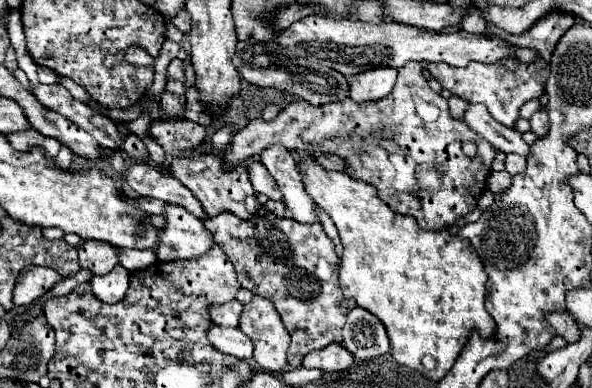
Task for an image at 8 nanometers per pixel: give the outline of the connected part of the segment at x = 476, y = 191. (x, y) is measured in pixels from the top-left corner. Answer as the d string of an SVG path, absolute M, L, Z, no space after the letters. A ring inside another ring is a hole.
M419 62L399 68L393 92L381 100L357 104L345 98L325 106L311 106L301 100L291 102L275 120L251 120L233 136L231 146L223 154L227 172L261 154L269 144L339 156L345 160L345 172L353 176L353 180L373 184L379 198L393 212L413 216L423 230L449 228L477 206L497 154L487 140L479 140L479 136L467 128L463 118L449 114L447 100L429 88ZM465 140L477 144L475 158L463 154L461 142Z

